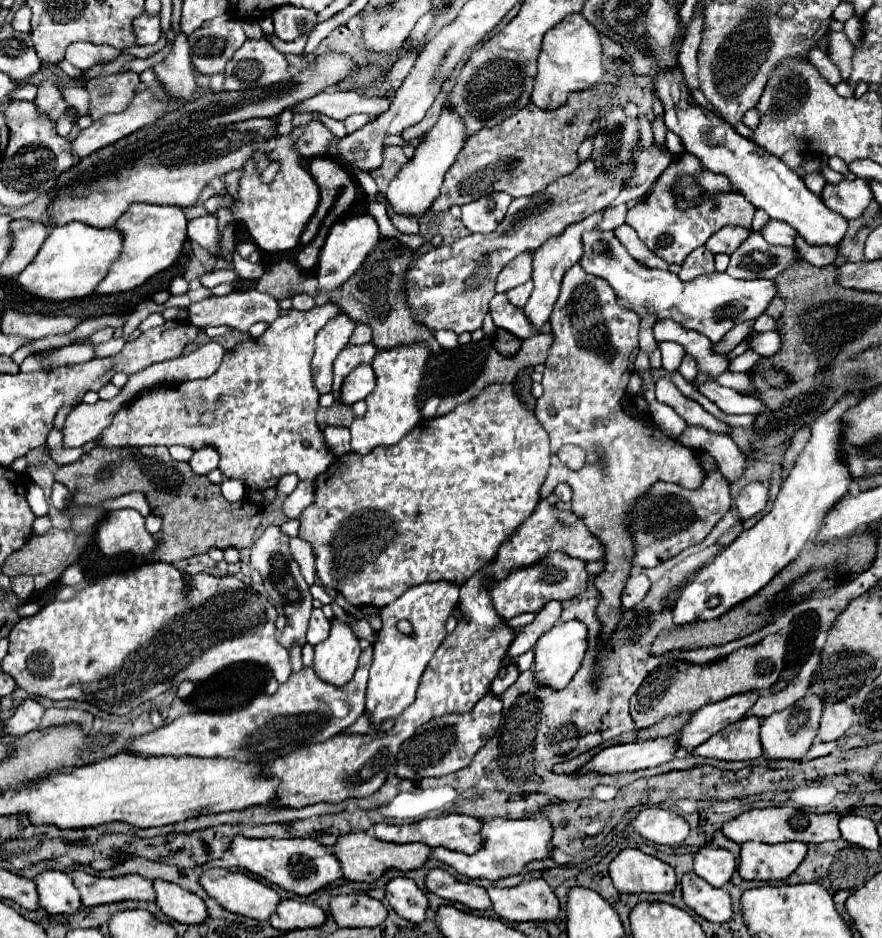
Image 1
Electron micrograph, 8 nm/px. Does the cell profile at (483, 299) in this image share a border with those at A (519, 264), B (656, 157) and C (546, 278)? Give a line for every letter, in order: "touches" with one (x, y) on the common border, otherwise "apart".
A: touches (505, 265)
B: touches (624, 181)
C: touches (565, 229)

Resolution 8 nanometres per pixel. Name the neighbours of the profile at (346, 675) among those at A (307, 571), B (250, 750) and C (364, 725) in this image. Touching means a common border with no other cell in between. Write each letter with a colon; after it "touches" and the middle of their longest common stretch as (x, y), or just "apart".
A: apart
B: touches (338, 685)
C: apart

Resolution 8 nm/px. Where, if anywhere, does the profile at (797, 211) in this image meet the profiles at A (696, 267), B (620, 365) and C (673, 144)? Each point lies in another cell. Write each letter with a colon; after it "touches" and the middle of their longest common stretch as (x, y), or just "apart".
A: apart
B: apart
C: touches (679, 137)

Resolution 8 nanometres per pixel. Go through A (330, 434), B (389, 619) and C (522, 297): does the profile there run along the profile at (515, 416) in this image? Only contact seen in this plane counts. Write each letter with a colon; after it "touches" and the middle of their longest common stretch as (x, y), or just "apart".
A: touches (343, 454)
B: touches (418, 585)
C: apart

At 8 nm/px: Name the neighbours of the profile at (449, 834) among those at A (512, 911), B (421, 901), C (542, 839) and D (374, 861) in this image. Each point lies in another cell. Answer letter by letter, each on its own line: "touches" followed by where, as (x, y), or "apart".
A: apart
B: apart
C: touches (463, 852)
D: touches (399, 843)

